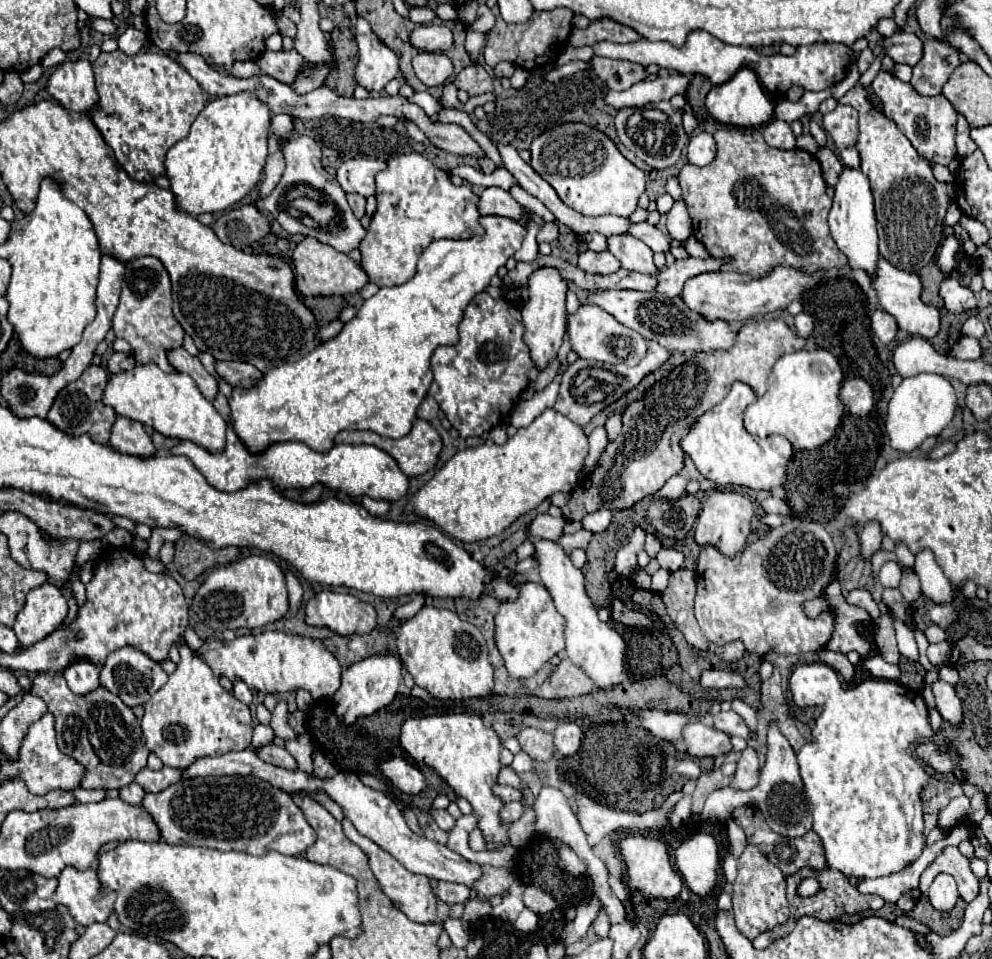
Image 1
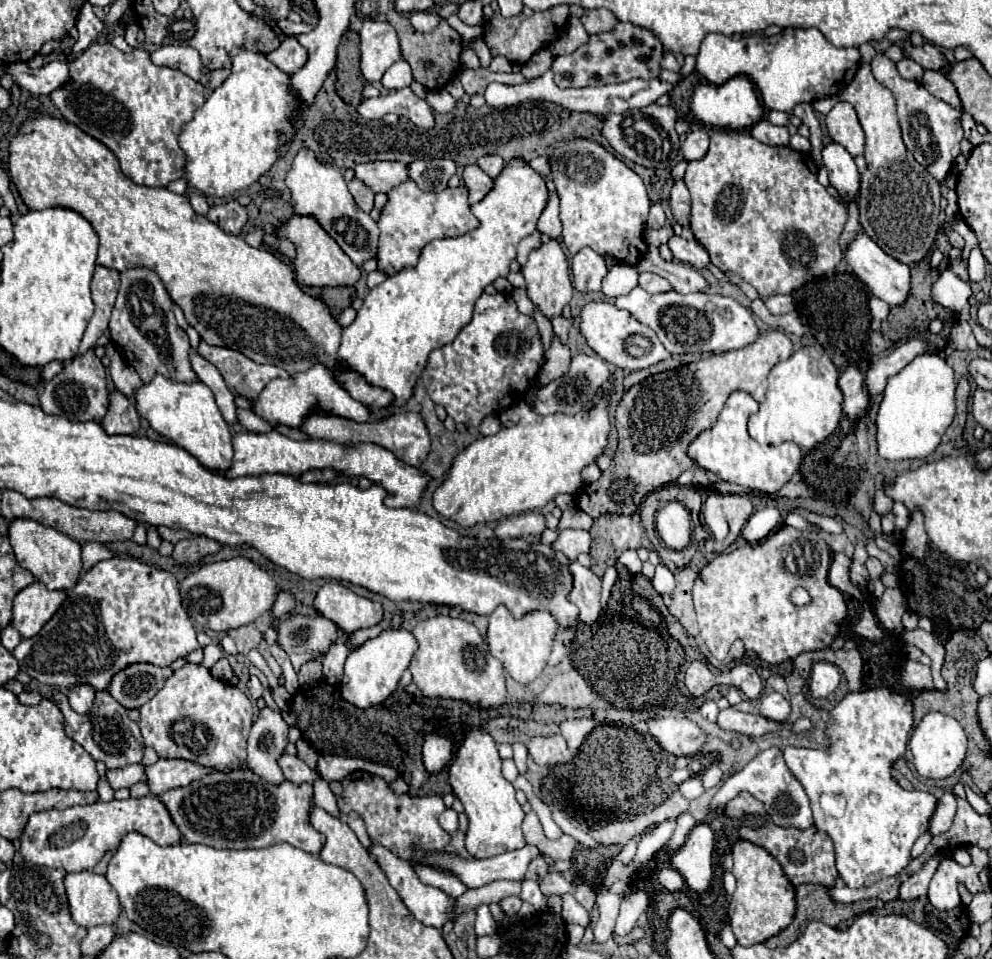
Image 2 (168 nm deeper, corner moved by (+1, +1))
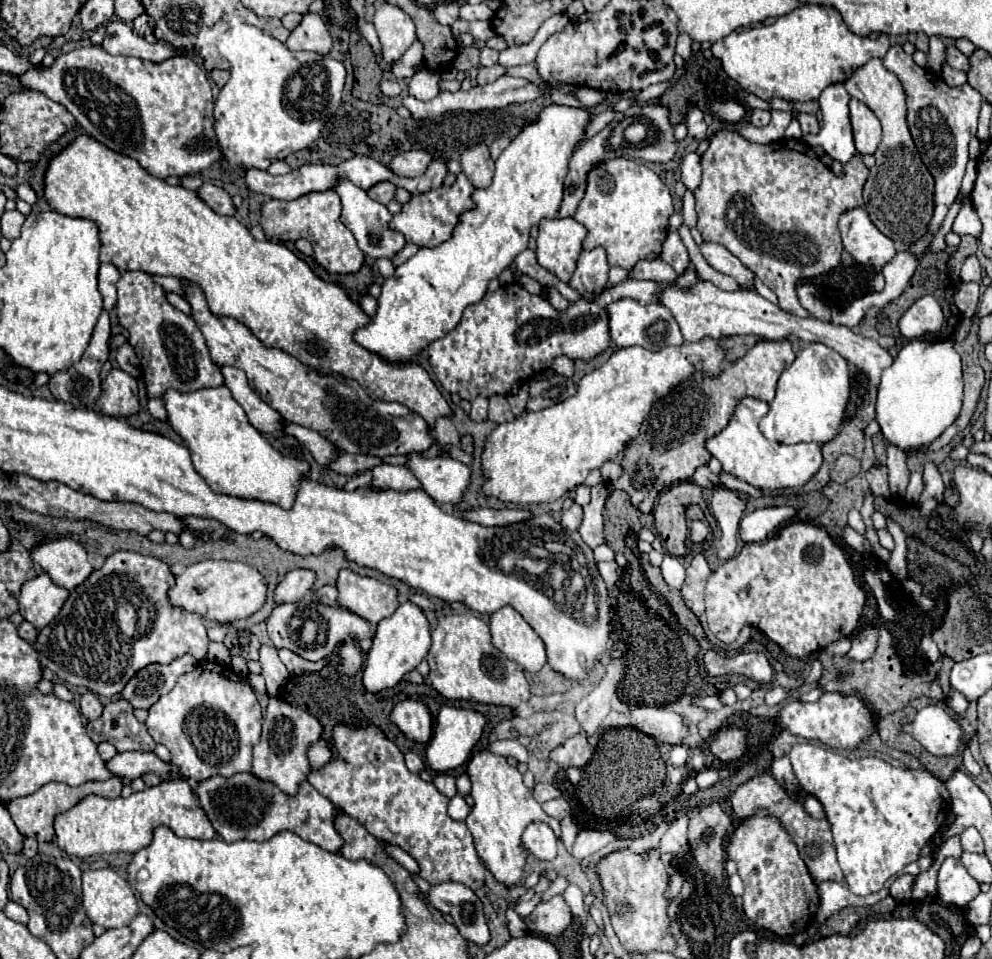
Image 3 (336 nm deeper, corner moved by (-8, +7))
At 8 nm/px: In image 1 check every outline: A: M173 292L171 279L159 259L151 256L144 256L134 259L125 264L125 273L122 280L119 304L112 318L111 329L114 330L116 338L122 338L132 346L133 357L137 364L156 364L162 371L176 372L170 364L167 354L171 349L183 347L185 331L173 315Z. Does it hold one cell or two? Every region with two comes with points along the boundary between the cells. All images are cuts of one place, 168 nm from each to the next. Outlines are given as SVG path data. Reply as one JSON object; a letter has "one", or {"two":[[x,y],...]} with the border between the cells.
{"A":"one"}

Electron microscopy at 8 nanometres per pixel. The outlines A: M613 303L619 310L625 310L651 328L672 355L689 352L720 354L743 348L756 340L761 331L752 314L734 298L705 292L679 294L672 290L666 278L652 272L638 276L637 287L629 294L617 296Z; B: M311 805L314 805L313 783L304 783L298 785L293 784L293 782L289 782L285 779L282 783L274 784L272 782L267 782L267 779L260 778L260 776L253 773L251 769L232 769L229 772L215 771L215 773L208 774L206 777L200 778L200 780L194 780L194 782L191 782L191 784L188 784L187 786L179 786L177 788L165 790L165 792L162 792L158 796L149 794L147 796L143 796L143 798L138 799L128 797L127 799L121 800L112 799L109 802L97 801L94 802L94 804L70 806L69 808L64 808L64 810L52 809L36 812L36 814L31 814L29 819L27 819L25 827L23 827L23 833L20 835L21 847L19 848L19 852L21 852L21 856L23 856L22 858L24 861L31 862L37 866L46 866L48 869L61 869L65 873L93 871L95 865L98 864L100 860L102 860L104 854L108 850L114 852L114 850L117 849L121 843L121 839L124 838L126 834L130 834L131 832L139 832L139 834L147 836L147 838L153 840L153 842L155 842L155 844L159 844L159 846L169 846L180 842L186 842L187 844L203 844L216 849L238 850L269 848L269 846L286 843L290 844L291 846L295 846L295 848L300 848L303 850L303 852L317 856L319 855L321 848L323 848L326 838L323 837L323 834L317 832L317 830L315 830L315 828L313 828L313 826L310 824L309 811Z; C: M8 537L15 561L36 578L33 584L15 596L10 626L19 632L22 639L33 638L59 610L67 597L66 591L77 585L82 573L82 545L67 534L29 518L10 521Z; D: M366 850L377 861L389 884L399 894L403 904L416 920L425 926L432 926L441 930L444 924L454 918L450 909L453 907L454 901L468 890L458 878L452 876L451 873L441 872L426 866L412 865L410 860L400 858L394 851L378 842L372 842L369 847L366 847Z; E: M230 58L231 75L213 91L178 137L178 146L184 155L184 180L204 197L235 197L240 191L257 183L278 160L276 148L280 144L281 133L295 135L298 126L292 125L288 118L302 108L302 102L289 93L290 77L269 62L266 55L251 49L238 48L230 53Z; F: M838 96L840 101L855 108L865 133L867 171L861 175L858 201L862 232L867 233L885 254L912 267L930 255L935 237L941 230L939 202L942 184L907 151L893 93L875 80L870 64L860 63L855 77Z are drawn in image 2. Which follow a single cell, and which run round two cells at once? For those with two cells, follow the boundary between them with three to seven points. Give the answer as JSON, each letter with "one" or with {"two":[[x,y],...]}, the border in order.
{"A":{"two":[[638,285],[651,293],[671,290]]},"B":{"two":[[158,796],[158,799],[167,810],[170,820],[178,830],[180,841]]},"C":{"two":[[36,581],[41,581],[49,589],[62,589],[65,591]]},"D":{"two":[[413,865],[414,871],[424,883],[440,889],[454,900]]},"E":"one","F":"one"}

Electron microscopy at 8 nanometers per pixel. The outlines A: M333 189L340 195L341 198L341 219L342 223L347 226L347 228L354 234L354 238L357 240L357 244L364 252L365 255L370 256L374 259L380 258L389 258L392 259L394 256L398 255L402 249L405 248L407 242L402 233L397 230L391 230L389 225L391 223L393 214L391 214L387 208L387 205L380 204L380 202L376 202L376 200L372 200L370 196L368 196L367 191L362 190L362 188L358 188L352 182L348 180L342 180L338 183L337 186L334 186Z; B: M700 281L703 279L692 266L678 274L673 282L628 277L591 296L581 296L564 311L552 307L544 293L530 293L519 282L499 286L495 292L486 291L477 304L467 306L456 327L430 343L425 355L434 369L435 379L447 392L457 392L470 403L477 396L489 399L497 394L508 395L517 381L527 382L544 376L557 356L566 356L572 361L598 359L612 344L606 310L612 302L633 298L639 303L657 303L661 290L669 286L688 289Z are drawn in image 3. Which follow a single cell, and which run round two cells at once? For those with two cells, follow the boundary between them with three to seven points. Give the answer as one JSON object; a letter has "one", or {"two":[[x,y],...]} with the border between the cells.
{"A":"one","B":"one"}

